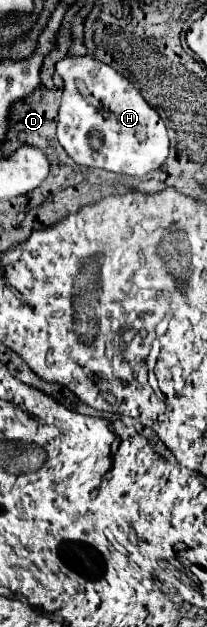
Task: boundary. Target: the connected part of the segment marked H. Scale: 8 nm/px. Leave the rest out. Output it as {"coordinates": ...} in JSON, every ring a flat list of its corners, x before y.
{"coordinates":[[65,56,55,68,65,80,57,138,73,162,129,176,145,176,165,162,171,144,165,120,127,78,89,56]]}

